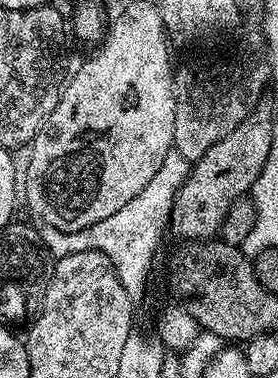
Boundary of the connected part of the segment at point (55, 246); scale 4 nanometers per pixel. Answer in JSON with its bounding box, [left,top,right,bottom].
[40,151,190,303]

